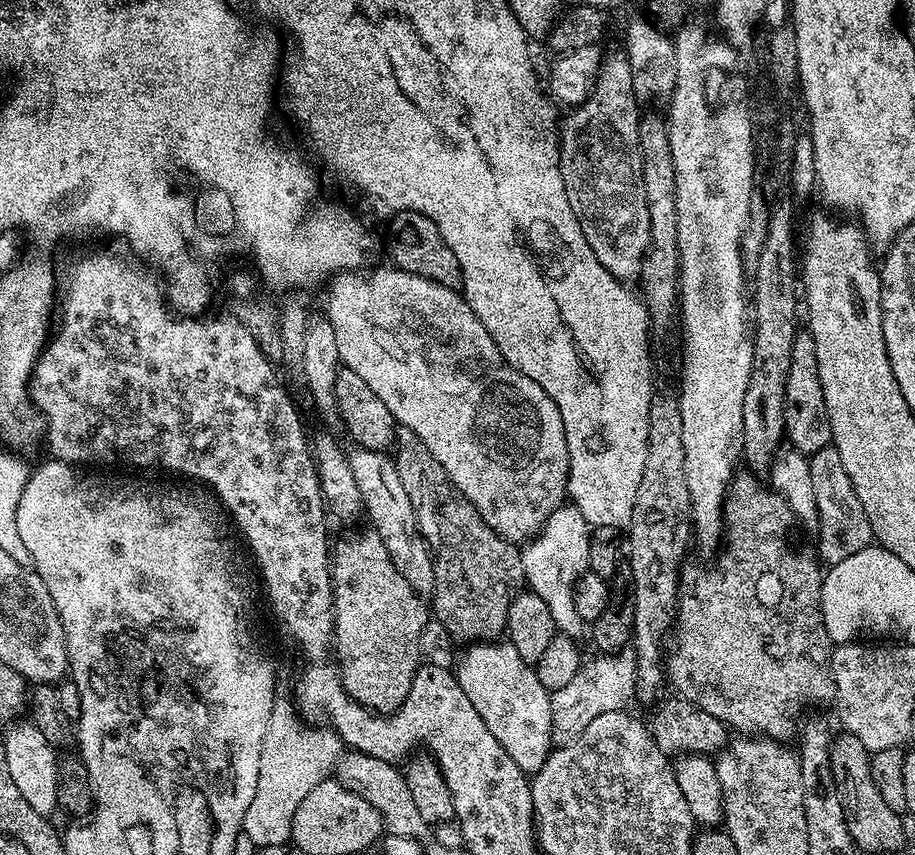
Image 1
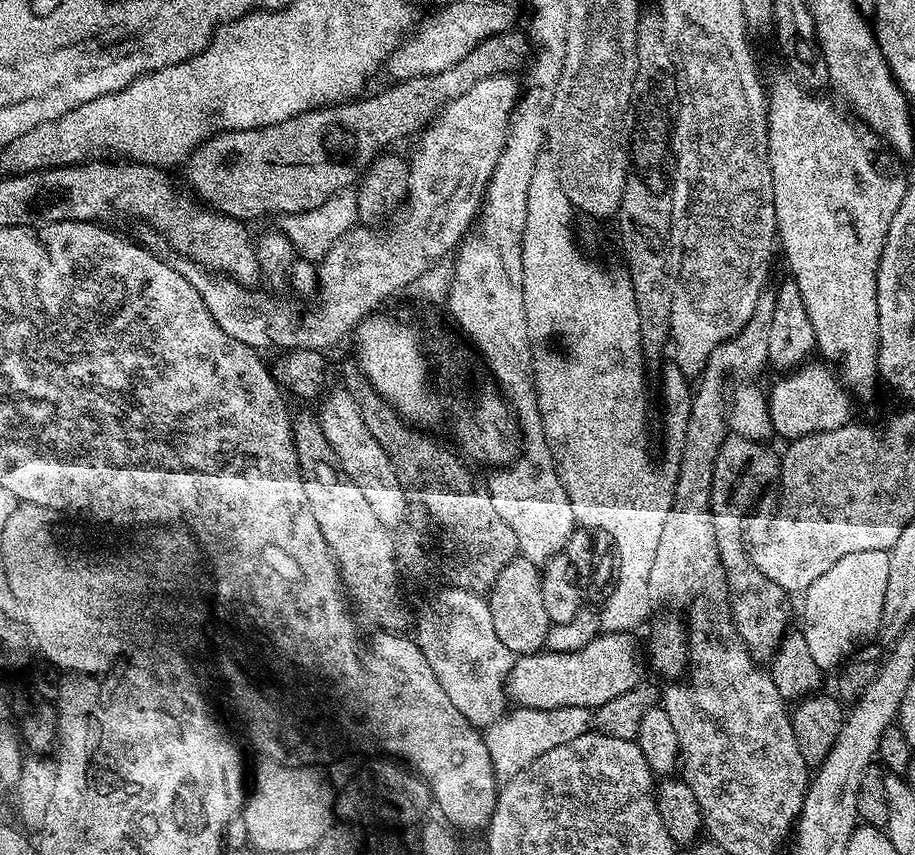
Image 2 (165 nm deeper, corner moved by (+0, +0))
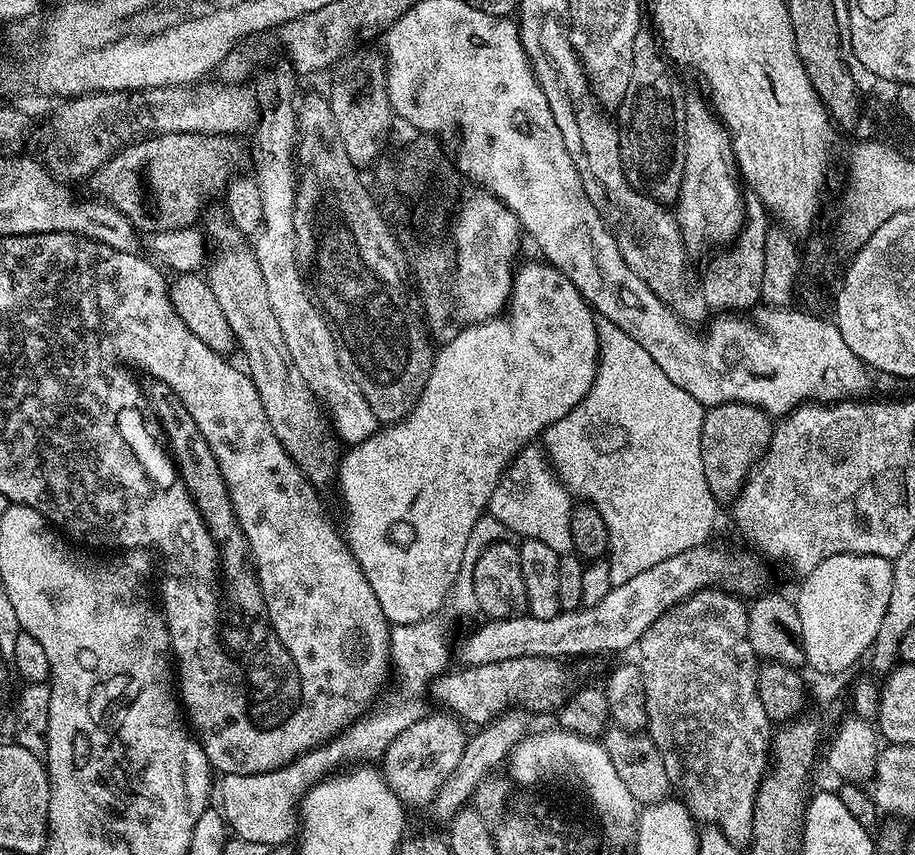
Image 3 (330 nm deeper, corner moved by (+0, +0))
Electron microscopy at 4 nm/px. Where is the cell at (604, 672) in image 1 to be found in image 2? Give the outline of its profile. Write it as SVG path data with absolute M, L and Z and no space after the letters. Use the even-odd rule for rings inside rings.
M517 707L501 720L487 725L484 740L490 750L497 771L520 774L541 759L550 750L576 740L591 729L592 712L588 708L555 708L538 711L536 708Z

